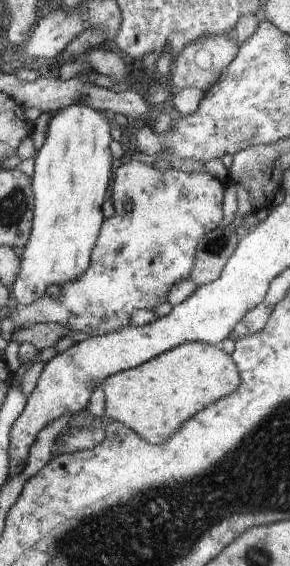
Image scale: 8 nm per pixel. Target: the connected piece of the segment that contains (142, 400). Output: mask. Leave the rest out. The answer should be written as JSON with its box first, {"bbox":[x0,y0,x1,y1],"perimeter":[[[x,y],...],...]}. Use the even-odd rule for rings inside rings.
{"bbox":[102,342,242,445],"perimeter":[[[189,342],[171,351],[165,352],[139,367],[108,377],[102,387],[106,393],[106,410],[104,415],[136,431],[147,443],[161,445],[166,443],[180,427],[194,418],[202,409],[212,406],[216,401],[231,395],[242,384],[239,369],[222,347],[206,343]]]}

